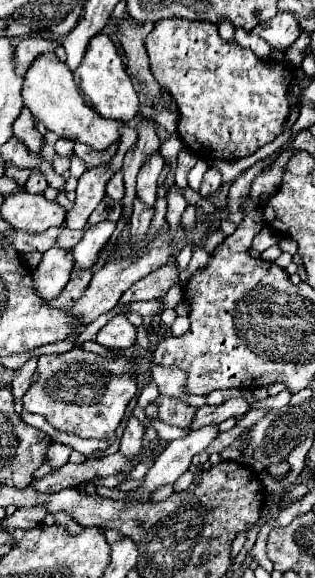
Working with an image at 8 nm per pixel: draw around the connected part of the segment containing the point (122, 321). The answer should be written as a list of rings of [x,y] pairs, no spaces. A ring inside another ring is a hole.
[[[114,316],[106,326],[96,334],[96,342],[108,350],[122,350],[136,344],[136,328],[128,322],[126,316]]]

